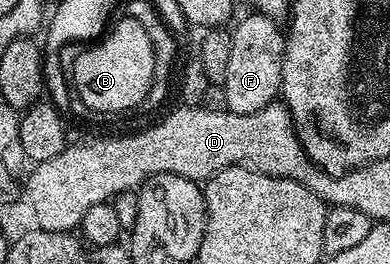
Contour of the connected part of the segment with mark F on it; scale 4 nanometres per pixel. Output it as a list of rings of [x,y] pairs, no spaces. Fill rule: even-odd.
[[[245,16],[231,32],[231,59],[224,82],[227,109],[235,114],[255,114],[278,99],[285,57],[282,29],[269,16]]]

